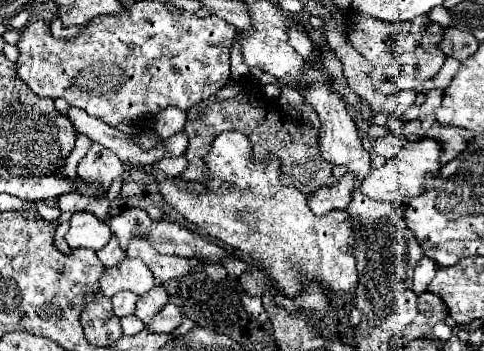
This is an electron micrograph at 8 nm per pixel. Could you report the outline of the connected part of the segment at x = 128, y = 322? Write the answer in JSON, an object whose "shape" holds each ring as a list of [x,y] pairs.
{"shape":[[[126,316],[120,319],[122,332],[126,335],[135,335],[145,329],[144,323],[136,316]]]}

